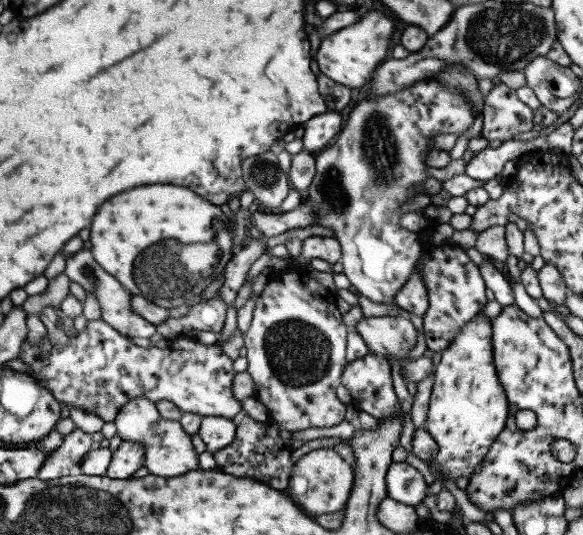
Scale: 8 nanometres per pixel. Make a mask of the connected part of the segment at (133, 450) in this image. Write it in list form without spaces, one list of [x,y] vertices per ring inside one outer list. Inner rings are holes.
[[[124,441],[116,451],[113,451],[111,457],[106,477],[127,480],[133,478],[133,474],[144,467],[145,449],[143,449],[143,444]]]

